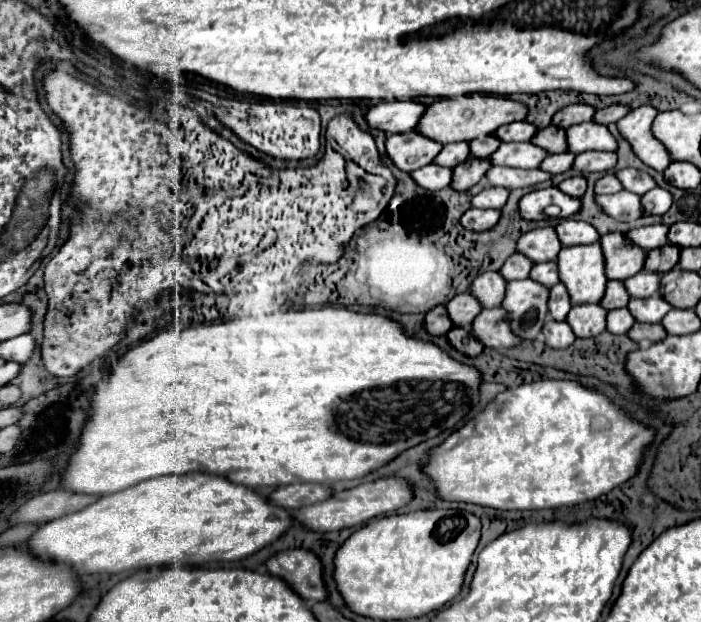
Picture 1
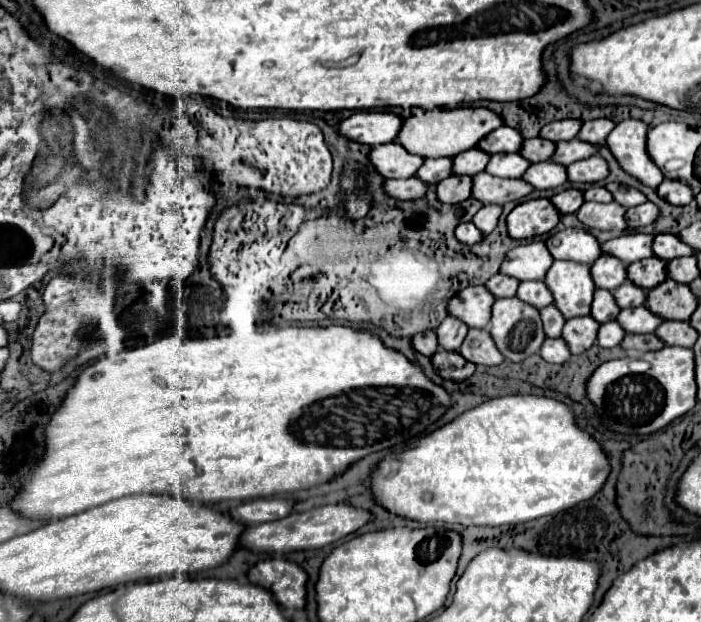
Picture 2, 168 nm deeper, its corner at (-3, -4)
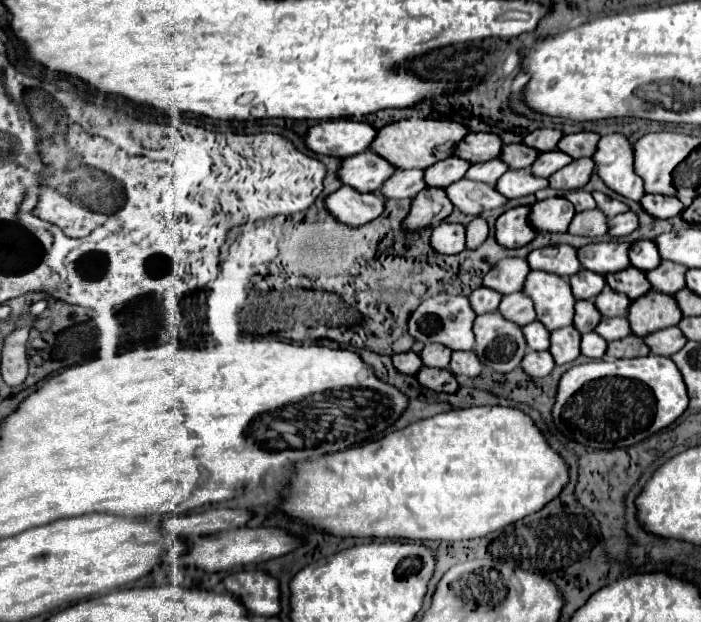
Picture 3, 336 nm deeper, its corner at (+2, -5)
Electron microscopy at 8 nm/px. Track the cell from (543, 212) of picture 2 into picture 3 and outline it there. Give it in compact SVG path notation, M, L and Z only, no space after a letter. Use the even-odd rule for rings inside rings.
M516 206L506 210L496 220L496 240L506 248L520 248L534 240L536 230L528 222L530 206Z

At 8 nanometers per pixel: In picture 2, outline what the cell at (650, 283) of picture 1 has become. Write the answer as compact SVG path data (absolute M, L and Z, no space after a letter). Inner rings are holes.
M629 281L623 283L621 287L617 287L613 291L613 297L615 297L615 301L617 301L617 305L621 309L625 309L625 307L641 307L645 303L645 299L647 299L645 291L641 291L637 285L633 285Z

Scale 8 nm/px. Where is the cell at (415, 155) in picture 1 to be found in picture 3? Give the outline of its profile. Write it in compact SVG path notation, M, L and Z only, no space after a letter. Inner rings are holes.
M360 152L356 156L348 156L342 162L340 168L340 180L358 192L376 192L396 172L396 166L388 164L388 160L382 160L382 156L376 156L376 152Z

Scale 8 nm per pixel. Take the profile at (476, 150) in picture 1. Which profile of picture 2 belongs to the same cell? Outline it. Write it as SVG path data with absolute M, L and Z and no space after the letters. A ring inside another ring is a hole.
M473 147L469 151L463 151L461 155L453 157L453 175L477 175L485 169L485 165L489 163L489 157L485 155L485 151Z

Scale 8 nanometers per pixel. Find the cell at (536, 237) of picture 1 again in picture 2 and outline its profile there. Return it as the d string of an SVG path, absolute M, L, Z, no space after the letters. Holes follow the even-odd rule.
M533 239L525 245L517 245L515 249L511 249L505 261L501 263L499 273L513 277L517 281L533 281L533 279L543 279L551 263L553 257L549 255L545 243Z

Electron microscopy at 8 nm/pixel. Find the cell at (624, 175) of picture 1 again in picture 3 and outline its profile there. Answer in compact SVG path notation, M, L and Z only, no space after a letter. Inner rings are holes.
M592 192L592 196L596 198L598 208L600 208L608 218L612 218L612 216L616 216L616 214L620 214L620 212L628 212L628 210L630 210L628 204L624 204L622 200L608 198L608 196L602 194L602 192Z

